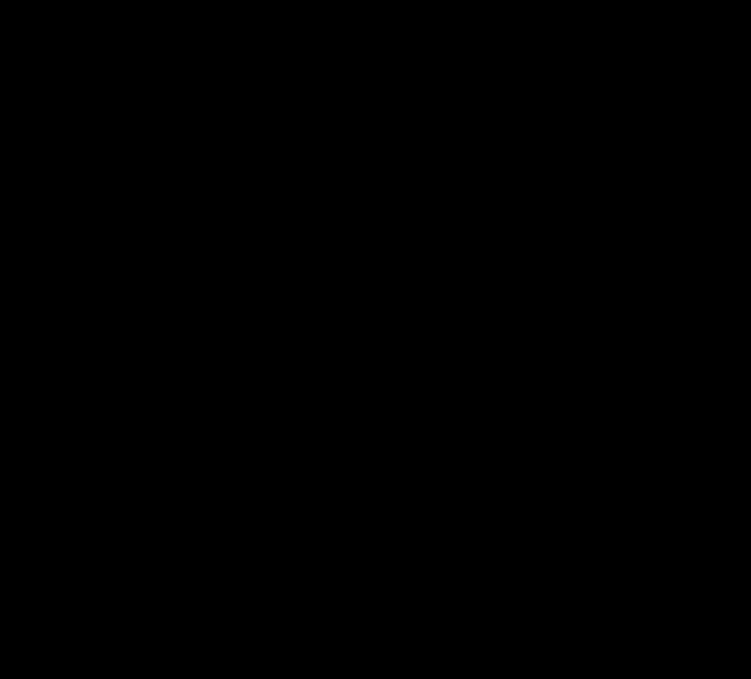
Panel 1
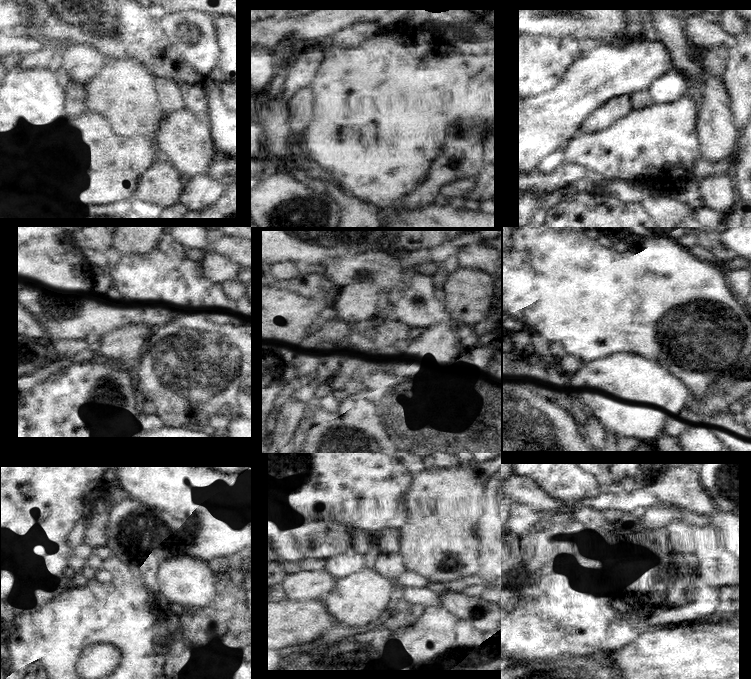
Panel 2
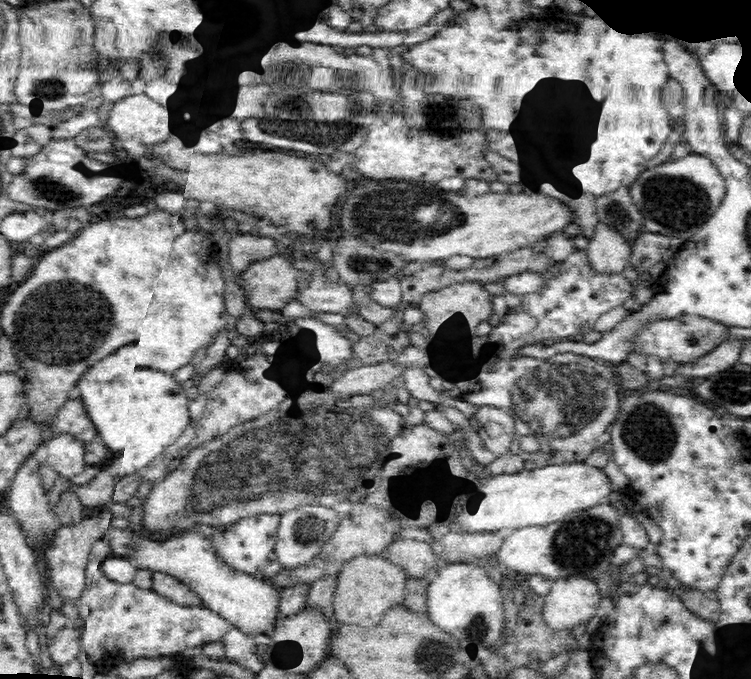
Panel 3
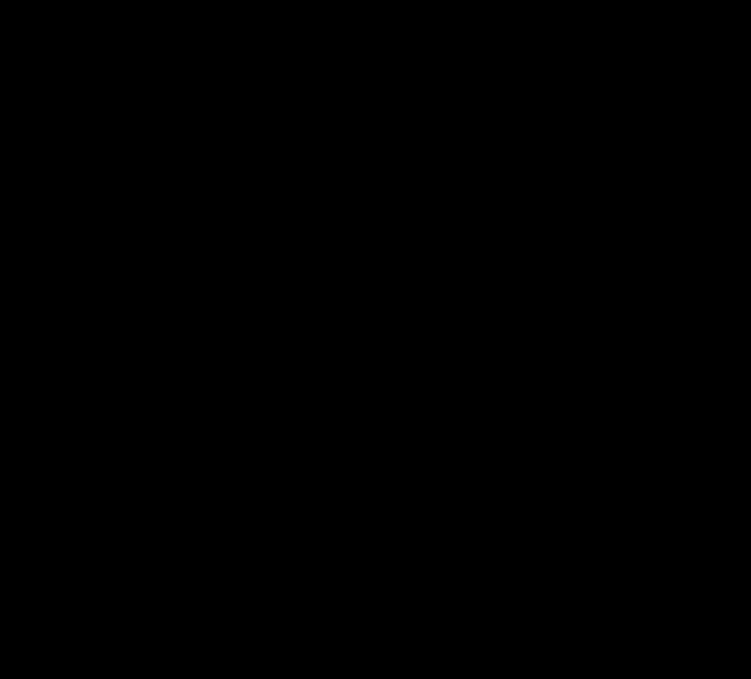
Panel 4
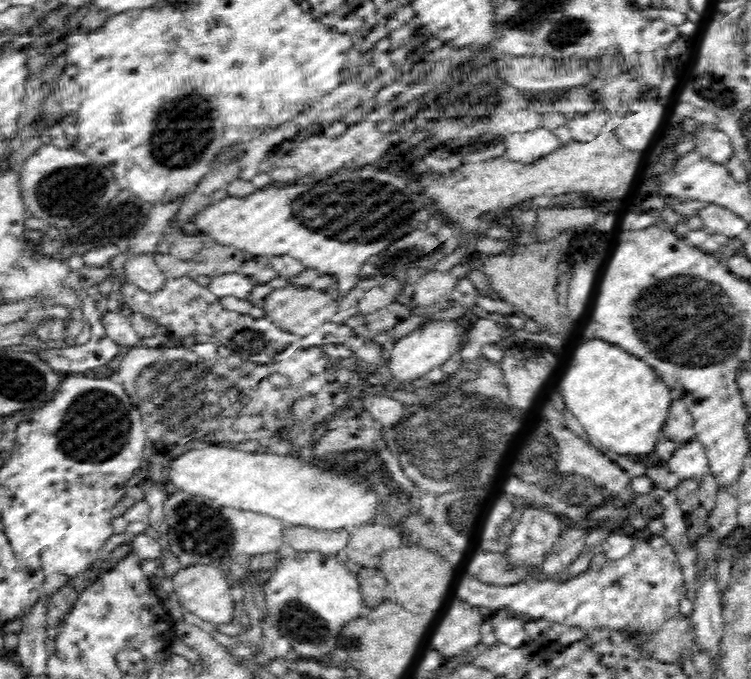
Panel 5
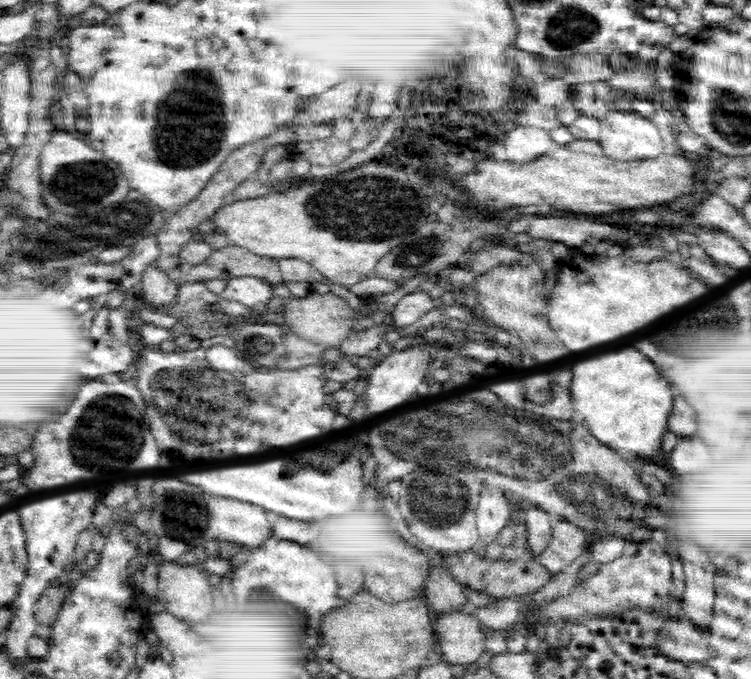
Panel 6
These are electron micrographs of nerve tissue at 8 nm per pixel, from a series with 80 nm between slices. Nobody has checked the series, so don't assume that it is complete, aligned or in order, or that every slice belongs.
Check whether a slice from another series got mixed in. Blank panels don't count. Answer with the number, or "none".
none

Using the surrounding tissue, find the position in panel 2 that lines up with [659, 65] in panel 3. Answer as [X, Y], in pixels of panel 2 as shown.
[317, 78]

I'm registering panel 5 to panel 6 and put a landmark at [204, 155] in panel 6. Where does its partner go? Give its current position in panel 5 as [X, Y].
[197, 158]

